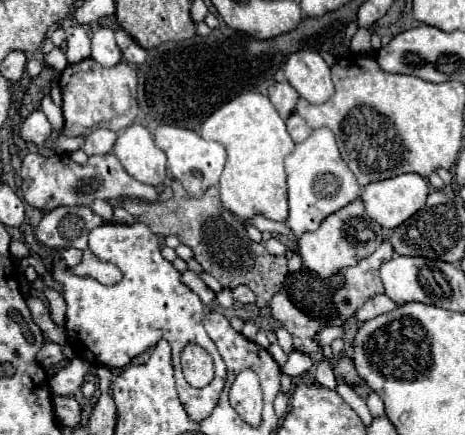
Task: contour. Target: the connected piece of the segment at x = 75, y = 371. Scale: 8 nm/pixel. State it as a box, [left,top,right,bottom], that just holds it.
[49,358,89,396]

